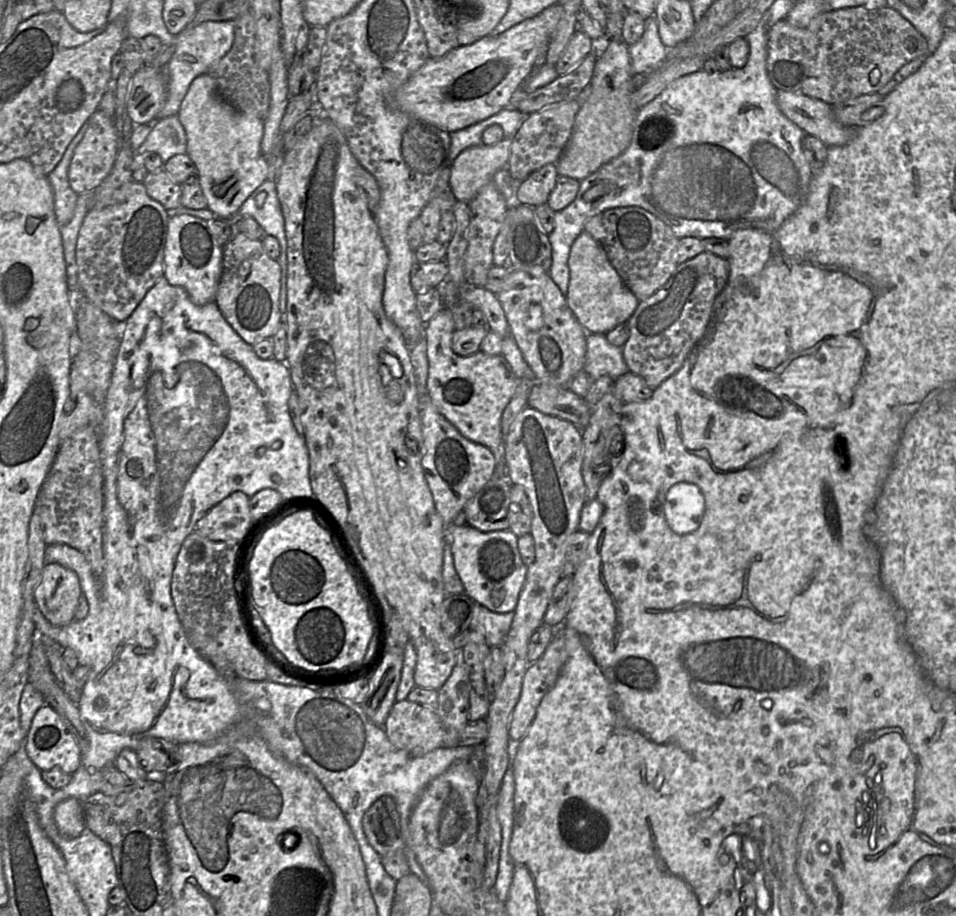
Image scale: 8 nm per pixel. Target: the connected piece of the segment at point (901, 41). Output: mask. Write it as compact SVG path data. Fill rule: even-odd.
M863 6L848 7L823 12L814 17L806 27L797 27L787 20L775 23L768 32L767 40L767 74L771 83L779 90L784 90L796 94L804 94L812 98L822 100L828 104L838 104L846 100L855 98L863 94L878 92L895 75L895 73L905 64L927 53L928 43L926 38L898 11L891 7L868 9Z

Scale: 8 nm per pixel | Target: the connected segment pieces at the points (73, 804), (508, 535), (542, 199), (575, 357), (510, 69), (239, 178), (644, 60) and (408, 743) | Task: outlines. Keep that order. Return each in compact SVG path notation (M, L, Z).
M67 798L58 803L53 813L54 822L61 836L78 837L85 829L82 802L77 798Z
M451 525L447 527L447 535L464 593L492 612L514 612L528 570L518 549L518 537L510 530L482 532L469 525Z
M547 164L531 173L516 190L517 204L535 208L547 203L555 188L558 173L556 164Z
M512 269L497 297L510 326L510 334L533 370L536 381L566 387L566 383L574 375L583 371L587 352L586 337L592 333L588 333L578 322L566 297L549 274L532 275L526 271Z
M556 3L538 15L526 19L497 36L484 36L469 45L461 45L441 58L430 58L396 92L396 105L430 125L449 133L476 124L509 106L510 99L535 68L545 64L547 48L562 14Z
M202 74L192 81L177 117L186 133L186 154L197 169L196 176L206 199L207 208L219 219L231 218L252 192L267 179L268 164L261 152L264 120L239 111L224 99L219 92L217 80L211 74Z
M652 15L645 20L640 39L628 47L633 74L653 73L665 60L667 49L659 36L657 19Z
M408 700L399 701L393 705L382 727L389 741L395 747L405 750L413 756L420 756L438 748L479 746L483 744L488 735L486 720L469 722L461 732L447 731L440 721L436 710Z

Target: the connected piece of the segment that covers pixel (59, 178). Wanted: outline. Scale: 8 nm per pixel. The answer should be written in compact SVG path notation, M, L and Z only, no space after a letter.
M86 122L70 142L59 164L47 175L54 195L55 217L60 226L66 225L74 215L79 195L69 185L68 169L74 150L83 138L87 128Z

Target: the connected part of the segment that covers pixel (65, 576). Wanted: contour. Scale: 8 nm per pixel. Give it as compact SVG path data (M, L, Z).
M58 563L45 564L34 598L36 608L53 626L65 626L74 619L82 594L78 575Z

